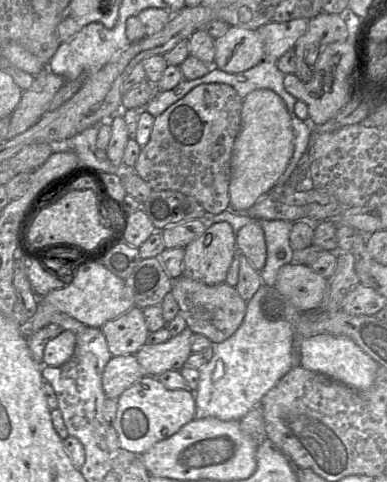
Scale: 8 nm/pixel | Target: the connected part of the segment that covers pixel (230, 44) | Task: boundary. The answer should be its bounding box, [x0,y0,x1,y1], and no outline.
[213,26,266,73]

